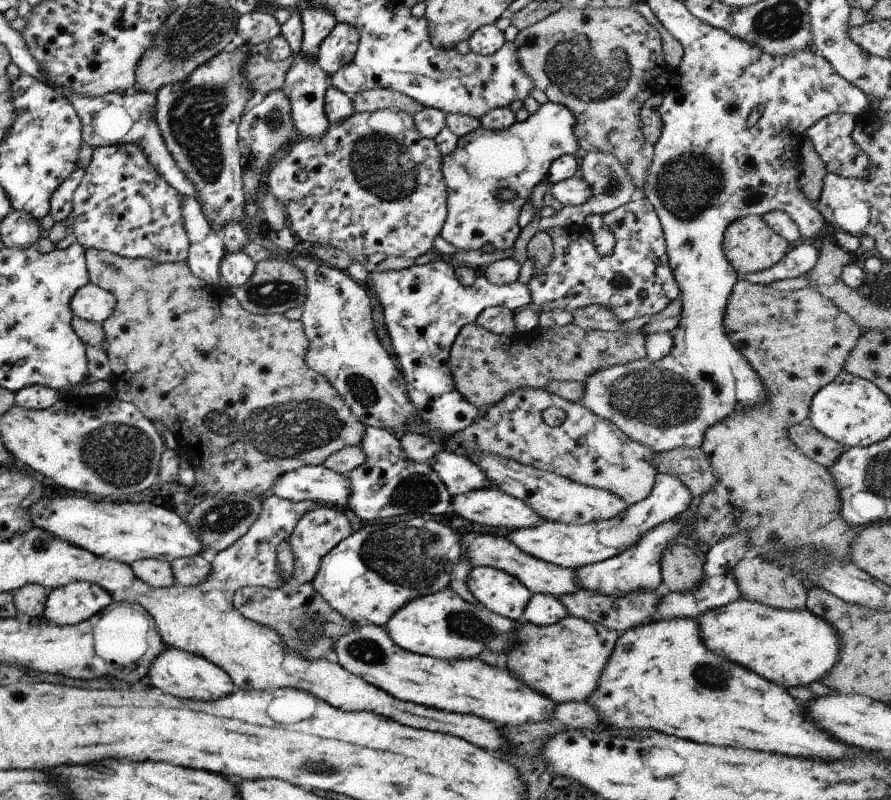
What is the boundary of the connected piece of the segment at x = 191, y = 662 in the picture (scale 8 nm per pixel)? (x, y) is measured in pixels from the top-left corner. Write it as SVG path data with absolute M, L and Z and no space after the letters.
M165 646L163 652L152 661L151 668L152 670L148 674L151 684L154 684L162 692L172 694L179 699L192 698L192 700L215 701L238 690L230 676L219 666L201 656L174 647Z

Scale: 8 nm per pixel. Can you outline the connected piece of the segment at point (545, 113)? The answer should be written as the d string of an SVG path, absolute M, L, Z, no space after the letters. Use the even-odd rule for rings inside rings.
M547 101L544 104L541 104L538 110L533 114L529 114L529 117L524 121L516 121L512 123L508 128L502 130L488 130L487 128L480 127L477 128L474 132L470 132L470 134L466 134L466 136L461 136L458 139L456 148L454 152L449 155L443 155L441 158L441 173L443 174L443 181L445 182L447 188L447 215L446 220L444 221L442 230L440 231L440 236L446 240L446 242L450 242L454 248L457 248L458 251L468 251L468 250L481 250L484 244L491 244L496 250L508 250L508 248L513 248L514 242L518 238L518 234L520 234L520 225L519 225L519 214L521 208L527 203L530 198L530 194L532 192L532 188L536 186L536 184L540 184L542 180L547 178L549 174L549 168L551 164L562 155L571 154L576 152L579 149L579 144L577 141L577 136L575 135L575 127L576 119L572 114L571 110L568 110L566 106L561 105L560 103L553 103L552 101ZM500 189L510 189L516 193L516 198L511 201L501 201L497 197L497 192Z

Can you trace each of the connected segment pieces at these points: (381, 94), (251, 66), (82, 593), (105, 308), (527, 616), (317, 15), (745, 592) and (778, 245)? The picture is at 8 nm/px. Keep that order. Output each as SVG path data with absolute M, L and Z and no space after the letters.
M368 89L353 95L352 100L354 113L375 113L377 110L392 109L413 116L424 108L417 100L392 89Z
M251 50L251 58L245 64L245 73L253 84L255 100L261 99L262 96L267 95L270 91L275 91L283 86L286 73L296 56L298 54L292 54L290 59L274 62Z
M71 582L49 591L43 615L55 625L75 625L98 614L112 601L111 594L96 583Z
M89 282L74 293L70 308L74 316L102 324L112 314L115 304L110 291Z
M536 593L524 609L522 622L531 622L536 626L551 625L568 616L563 604L552 595Z
M310 8L300 11L303 22L301 54L311 63L317 58L322 39L338 24L333 13L323 8Z
M747 555L736 563L733 568L733 575L741 597L746 600L789 611L801 611L807 608L807 588L794 574L784 570L776 562L770 562L758 556Z
M759 216L736 219L724 233L723 251L738 275L757 273L773 267L790 250L789 242L769 227Z

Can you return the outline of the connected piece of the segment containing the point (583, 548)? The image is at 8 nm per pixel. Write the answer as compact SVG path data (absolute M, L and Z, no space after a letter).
M658 473L652 492L644 500L629 506L625 510L625 514L583 525L545 521L540 526L512 530L506 537L526 554L531 554L562 568L575 569L598 561L605 561L634 546L643 537L643 534L655 526L676 519L690 506L693 498L693 494L684 483L675 479L674 476Z

